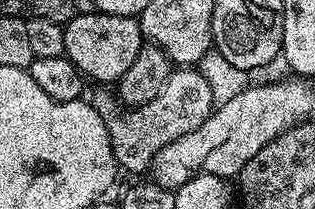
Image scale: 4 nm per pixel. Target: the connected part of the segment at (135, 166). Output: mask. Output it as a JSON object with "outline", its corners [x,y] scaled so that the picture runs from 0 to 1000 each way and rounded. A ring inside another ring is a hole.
{"outline":[[[619,325],[546,330],[537,383],[517,435],[454,507],[384,522],[384,493],[349,426],[314,421],[295,464],[305,536],[327,565],[340,627],[352,636],[352,703],[365,732],[365,770],[416,833],[476,818],[479,775],[524,708],[524,689],[549,689],[549,670],[575,670],[619,612],[638,612],[670,550],[689,493],[663,421],[663,383]],[[378,526],[384,531],[378,545]]]}

